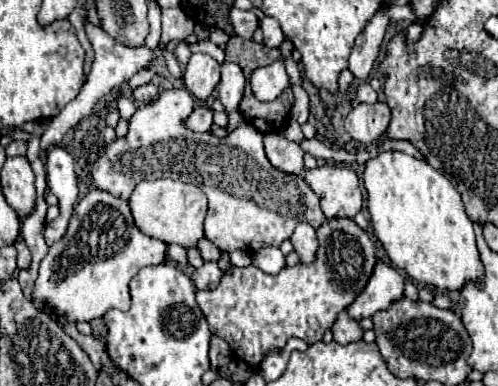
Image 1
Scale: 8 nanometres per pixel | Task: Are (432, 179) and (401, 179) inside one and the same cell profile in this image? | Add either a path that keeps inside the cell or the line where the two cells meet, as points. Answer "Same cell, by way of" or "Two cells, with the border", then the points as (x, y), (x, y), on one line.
Same cell, by way of (419, 176)

